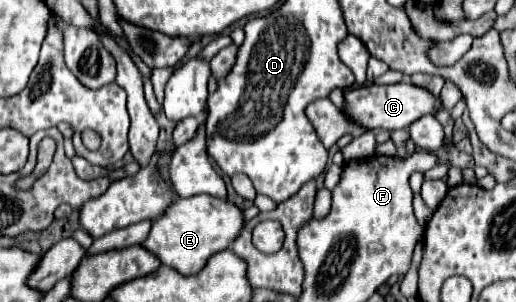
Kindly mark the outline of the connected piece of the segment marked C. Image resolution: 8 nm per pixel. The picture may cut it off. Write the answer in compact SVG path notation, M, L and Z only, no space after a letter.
M399 82L399 84L389 84L389 86L371 84L371 86L353 88L353 90L345 92L345 100L347 100L347 110L345 112L351 116L351 120L355 120L357 124L361 124L369 130L409 128L409 124L413 124L421 116L435 114L437 110L441 110L439 96L435 96L429 90L419 88L411 82Z

